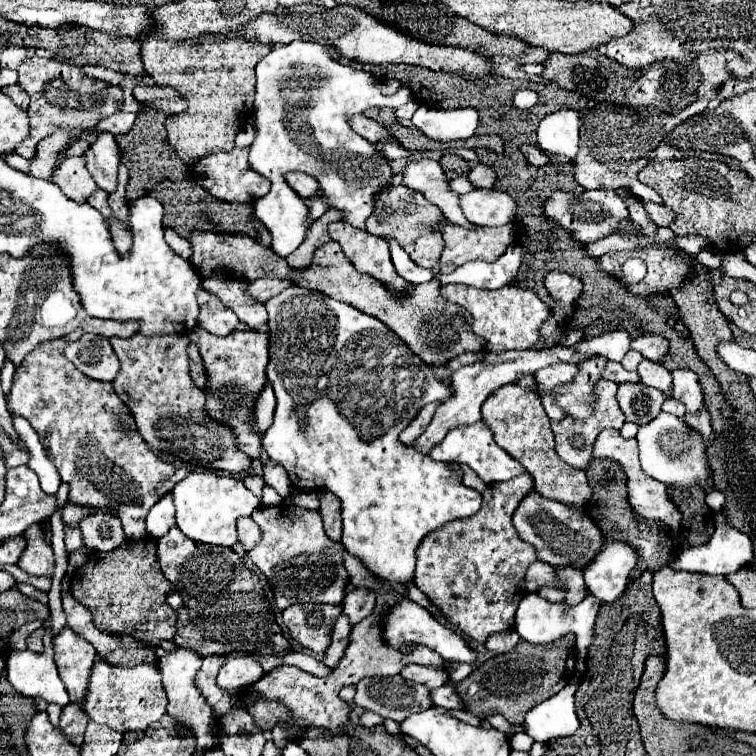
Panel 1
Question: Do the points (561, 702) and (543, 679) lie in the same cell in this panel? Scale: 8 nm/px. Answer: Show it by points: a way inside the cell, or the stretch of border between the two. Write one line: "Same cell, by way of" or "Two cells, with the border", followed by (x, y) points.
Two cells, with the border (523, 723), (528, 711), (531, 711), (536, 705), (547, 701), (556, 693), (559, 693), (567, 684)

